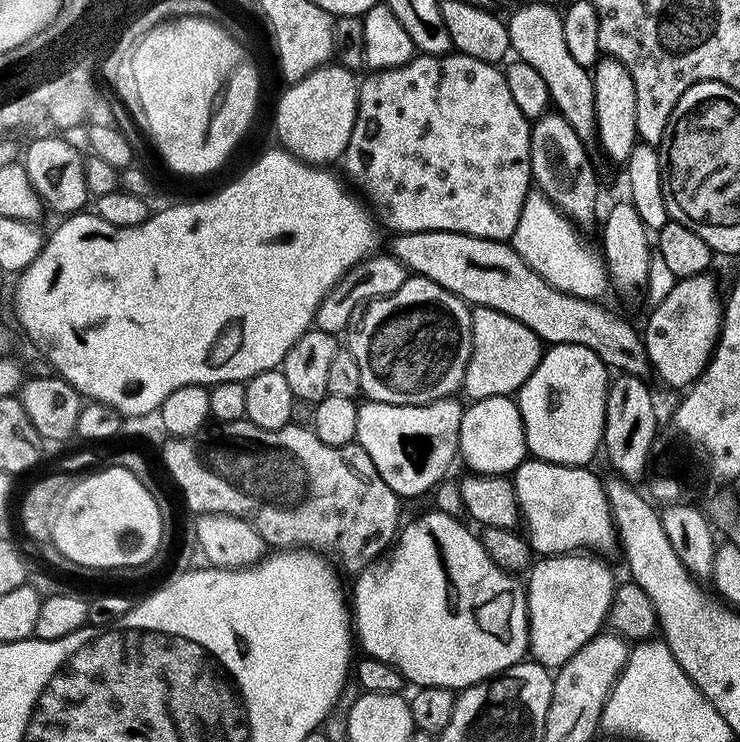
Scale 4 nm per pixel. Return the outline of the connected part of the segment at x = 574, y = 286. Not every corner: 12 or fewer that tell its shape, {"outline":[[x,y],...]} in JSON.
{"outline":[[539,190],[511,238],[550,286],[599,301],[603,255]]}

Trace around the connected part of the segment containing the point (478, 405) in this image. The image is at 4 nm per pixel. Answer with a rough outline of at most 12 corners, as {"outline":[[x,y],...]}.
{"outline":[[515,399],[469,403],[460,427],[473,473],[515,473],[528,452]]}

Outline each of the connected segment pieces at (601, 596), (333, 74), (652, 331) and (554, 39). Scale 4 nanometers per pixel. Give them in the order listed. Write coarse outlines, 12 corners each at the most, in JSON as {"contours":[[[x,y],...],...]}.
{"contours":[[[587,551],[526,576],[528,652],[561,668],[601,635],[618,583]],[[336,63],[291,81],[279,143],[332,166],[354,130],[358,76]],[[711,275],[686,276],[642,328],[653,373],[687,389],[720,337]],[[524,4],[511,51],[538,70],[555,111],[596,140],[592,72],[574,62],[563,15]]]}

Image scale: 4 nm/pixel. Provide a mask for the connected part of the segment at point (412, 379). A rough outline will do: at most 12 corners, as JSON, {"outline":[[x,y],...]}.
{"outline":[[412,274],[347,336],[360,391],[429,404],[461,391],[472,308]]}

